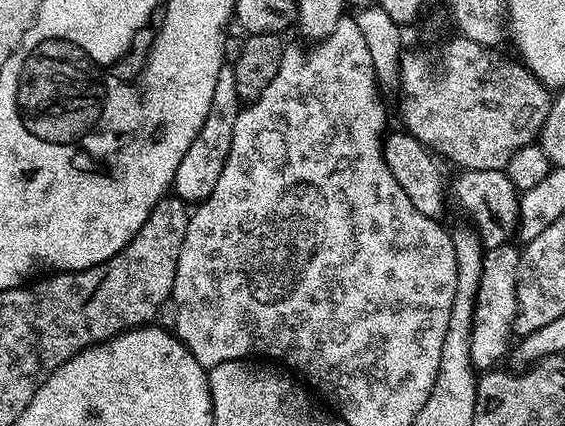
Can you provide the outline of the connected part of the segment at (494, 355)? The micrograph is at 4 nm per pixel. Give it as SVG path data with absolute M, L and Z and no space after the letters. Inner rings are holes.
M508 242L483 253L481 286L477 286L475 299L475 321L471 331L471 366L476 370L491 370L503 355L508 355L513 340L513 325L517 314L517 270L519 269L518 247ZM507 343L508 348L507 348Z

